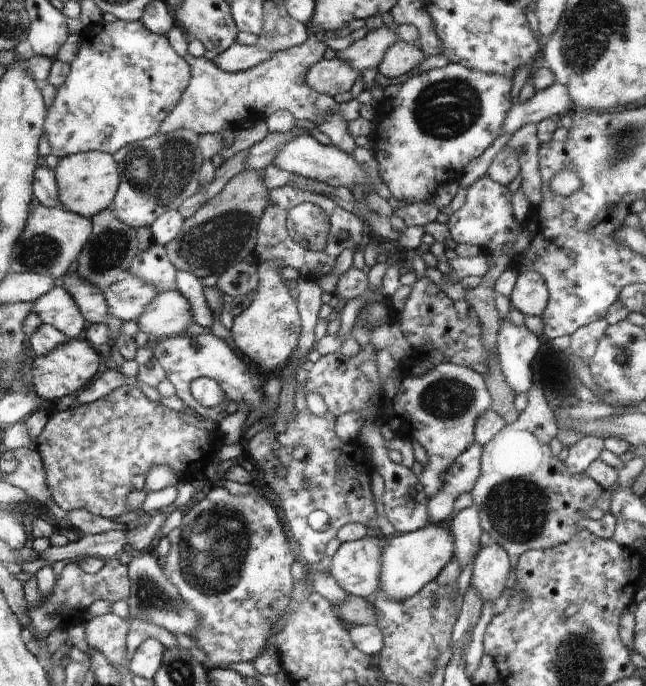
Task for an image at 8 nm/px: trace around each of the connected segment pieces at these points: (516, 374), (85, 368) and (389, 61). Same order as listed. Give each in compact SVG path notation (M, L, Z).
M500 318L496 352L504 380L514 394L526 393L533 384L532 362L537 358L543 339L523 325Z
M70 339L70 342L58 346L54 352L48 352L44 356L36 356L32 362L32 383L34 393L46 401L53 403L65 398L80 388L84 388L96 373L102 369L103 358L97 348L90 345L88 340Z
M396 40L396 43L386 50L386 54L378 66L378 72L388 78L398 78L410 72L425 58L422 50L416 48L412 43Z

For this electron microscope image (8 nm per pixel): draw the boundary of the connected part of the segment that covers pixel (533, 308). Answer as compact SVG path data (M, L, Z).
M530 270L518 274L516 286L508 296L512 306L525 316L541 316L548 305L549 291L544 278Z

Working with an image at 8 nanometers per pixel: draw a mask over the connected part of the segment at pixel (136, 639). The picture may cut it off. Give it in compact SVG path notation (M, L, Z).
M134 616L130 620L130 625L130 631L126 638L126 656L128 656L128 660L132 660L136 648L147 639L158 640L168 650L178 650L177 640L168 630L156 626L152 622L148 622L148 620L142 620L138 616Z

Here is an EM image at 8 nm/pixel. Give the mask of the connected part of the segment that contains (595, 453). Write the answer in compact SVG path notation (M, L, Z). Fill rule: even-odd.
M586 435L568 447L568 456L562 464L566 466L568 474L585 473L588 466L599 459L602 450L605 450L604 439Z

